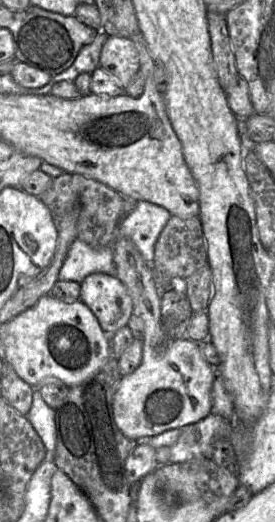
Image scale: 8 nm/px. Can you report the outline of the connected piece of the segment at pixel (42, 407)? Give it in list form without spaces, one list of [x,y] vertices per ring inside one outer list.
[[[33,388],[33,399],[27,419],[41,438],[48,457],[54,460],[56,447],[55,409],[43,400],[39,389]]]

